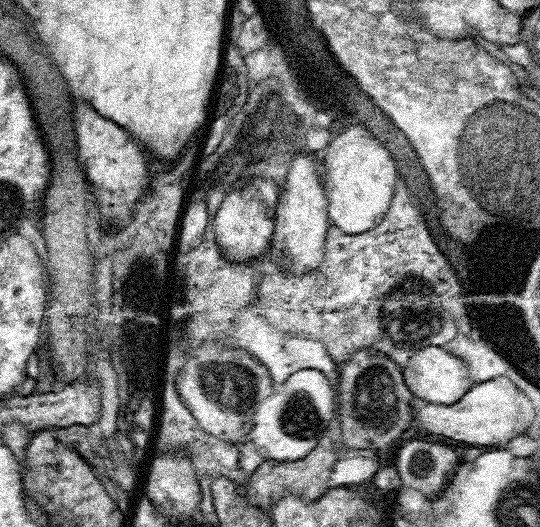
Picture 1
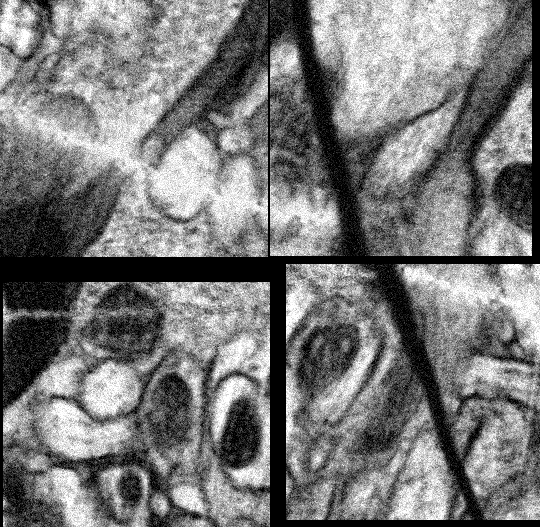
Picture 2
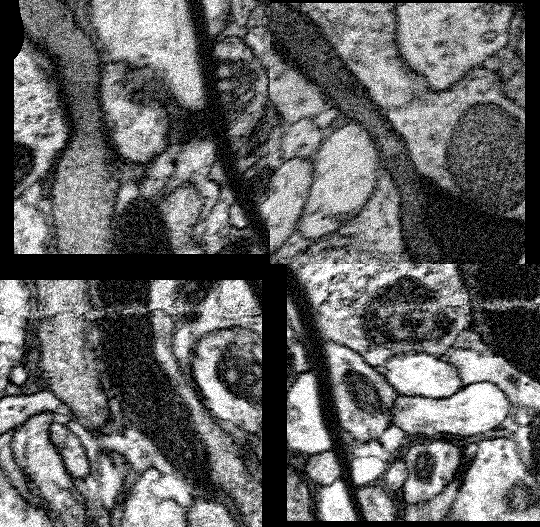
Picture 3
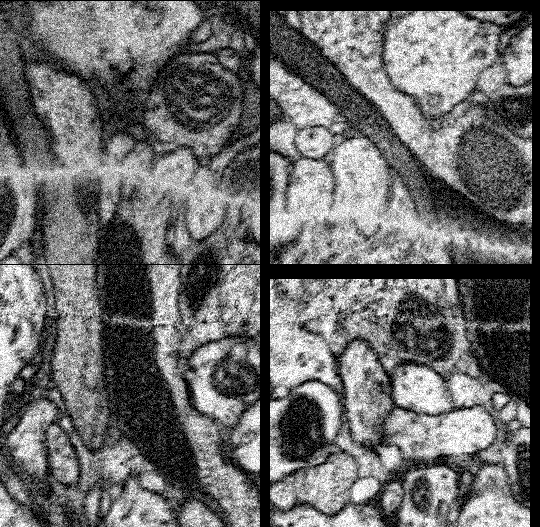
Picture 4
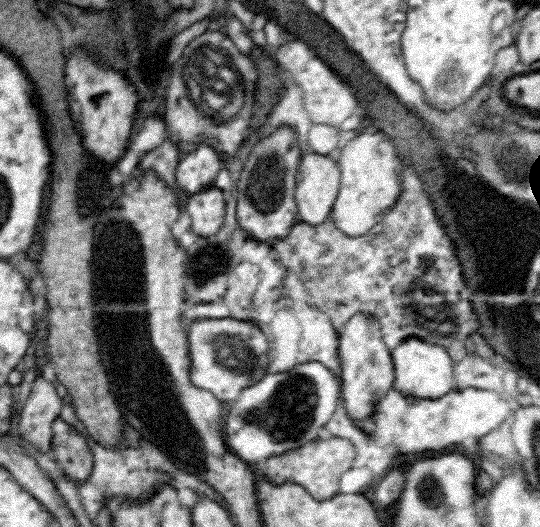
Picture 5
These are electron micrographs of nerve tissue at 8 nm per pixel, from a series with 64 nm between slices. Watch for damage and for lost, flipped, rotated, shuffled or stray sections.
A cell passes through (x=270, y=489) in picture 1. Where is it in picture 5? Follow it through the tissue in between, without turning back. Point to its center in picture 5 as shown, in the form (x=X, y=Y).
(x=316, y=469)

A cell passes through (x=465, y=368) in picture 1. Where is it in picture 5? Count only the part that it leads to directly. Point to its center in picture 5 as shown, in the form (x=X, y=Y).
(x=422, y=369)

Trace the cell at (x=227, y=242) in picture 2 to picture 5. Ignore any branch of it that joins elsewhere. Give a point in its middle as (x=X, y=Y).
(x=318, y=179)

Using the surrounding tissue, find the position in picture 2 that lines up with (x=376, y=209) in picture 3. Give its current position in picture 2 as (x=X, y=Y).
(x=137, y=197)

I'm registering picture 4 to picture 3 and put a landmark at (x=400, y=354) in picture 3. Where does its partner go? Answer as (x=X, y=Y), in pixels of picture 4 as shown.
(x=411, y=366)

